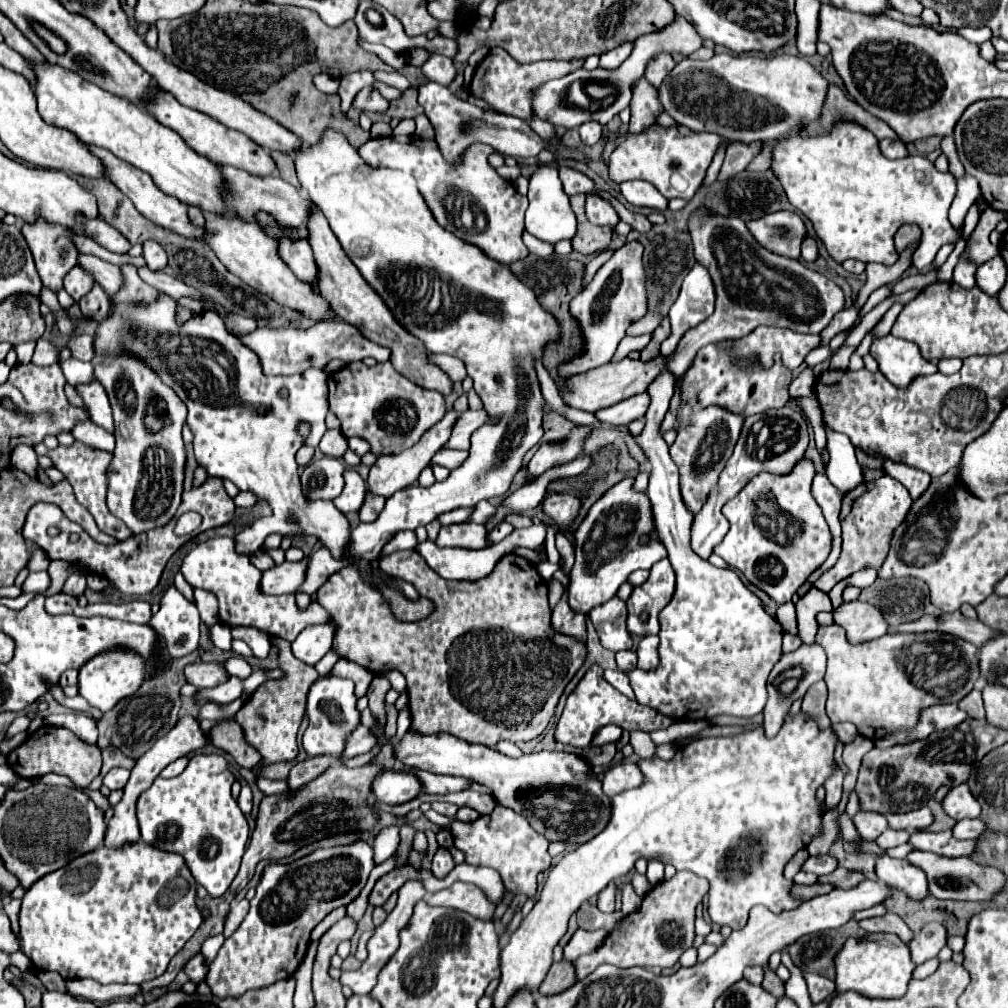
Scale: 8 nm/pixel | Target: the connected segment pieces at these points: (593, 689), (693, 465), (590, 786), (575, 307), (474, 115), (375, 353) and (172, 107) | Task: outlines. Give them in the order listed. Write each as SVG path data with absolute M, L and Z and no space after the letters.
M591 665L587 669L587 673L583 675L583 679L577 683L577 687L573 689L573 693L567 697L565 709L555 725L555 741L563 743L563 745L571 745L571 747L587 747L591 743L591 735L603 727L603 725L619 725L621 729L627 731L657 731L657 729L665 729L673 723L671 717L661 715L659 711L653 711L651 707L639 705L633 699L627 699L625 695L621 695L615 687L611 687L605 677L603 677L603 669L599 665Z
M695 407L695 411L687 411L687 423L683 423L683 427L677 427L677 439L669 449L671 459L679 467L683 503L693 515L697 515L703 503L707 503L711 487L715 487L727 459L733 453L741 425L743 417L733 415L731 411L723 411L723 407Z
M407 731L395 747L395 757L407 767L457 775L489 787L497 803L525 815L531 827L549 841L581 845L601 833L611 819L611 799L603 795L603 785L591 771L587 759L575 753L539 751L511 759L491 747L463 743L463 739L455 739L455 735L415 735Z
M627 241L619 247L613 257L601 265L591 283L571 301L571 313L579 319L581 331L585 337L585 353L569 363L559 367L561 377L571 377L605 365L613 359L619 341L625 337L627 327L641 319L647 311L647 295L645 295L645 271L641 263L643 245L639 241Z
M425 83L419 89L419 105L425 109L425 115L435 127L435 135L437 135L435 141L439 143L439 149L443 151L443 157L449 163L459 163L459 155L463 155L463 151L475 143L491 145L501 155L511 155L521 159L537 157L539 151L545 147L545 141L523 119L503 115L495 109L481 109L465 99L459 99L439 83Z
M319 321L309 329L295 329L295 327L255 329L253 333L239 339L259 355L265 373L271 373L271 375L295 375L295 373L303 373L309 367L323 369L325 363L329 363L331 359L341 359L343 363L361 361L365 357L373 357L377 361L389 359L389 351L385 347L375 345L373 341L363 337L359 329L343 321L339 323Z
M167 91L157 93L155 99L149 101L147 111L151 111L155 115L155 119L159 119L159 123L163 123L169 129L177 131L191 149L195 149L199 155L211 159L213 163L231 163L233 167L243 167L243 171L251 171L251 175L275 175L275 171L277 171L277 165L275 165L273 157L263 147L253 143L243 133L227 129L225 125L221 125L219 121L211 119L209 115L203 115L203 113L199 113L195 109L183 107Z

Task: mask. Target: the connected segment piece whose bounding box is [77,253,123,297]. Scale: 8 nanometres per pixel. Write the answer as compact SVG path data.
M79 255L79 261L77 261L83 269L87 269L93 279L105 289L105 293L111 297L115 295L115 291L119 291L121 287L121 281L123 281L123 275L119 271L117 265L111 265L107 261L101 261L99 257L93 257L93 255Z

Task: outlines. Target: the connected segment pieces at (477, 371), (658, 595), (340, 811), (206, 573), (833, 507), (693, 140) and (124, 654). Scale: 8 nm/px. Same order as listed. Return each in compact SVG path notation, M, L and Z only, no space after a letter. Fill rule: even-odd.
M331 129L323 135L321 143L297 151L295 167L301 187L307 189L309 199L327 217L343 251L355 263L367 283L371 283L371 287L381 295L393 315L413 335L423 339L431 353L447 353L457 359L463 355L467 375L475 383L475 393L481 397L487 415L491 415L491 419L499 419L499 423L487 423L487 427L479 427L479 431L475 431L471 437L469 457L463 461L463 467L451 471L445 481L435 481L427 489L411 485L397 491L387 499L375 523L359 523L353 529L349 553L353 557L375 559L381 547L397 531L417 529L419 525L431 523L439 513L457 507L473 507L481 499L507 493L515 473L521 469L523 455L535 443L539 443L543 435L541 415L545 399L541 395L535 363L543 359L543 351L549 343L561 341L561 325L549 311L543 311L531 287L517 281L507 265L483 255L479 247L465 243L451 231L443 229L431 215L413 177L405 175L403 171L369 167L341 133Z
M661 559L651 567L649 579L633 587L627 599L627 629L635 635L657 635L659 633L659 611L671 601L675 591L675 573L667 559Z
M343 765L339 767L331 767L325 773L321 773L317 779L313 779L311 783L307 783L307 787L301 787L299 791L289 791L285 795L269 795L263 797L261 805L259 805L259 817L257 817L257 827L251 835L249 847L241 859L241 867L237 877L233 879L231 887L221 895L221 897L207 897L207 899L197 899L197 907L201 911L209 911L209 917L203 917L203 923L199 927L199 931L187 941L187 945L183 947L183 951L179 951L177 955L171 959L167 971L149 981L149 983L141 983L141 993L149 993L155 987L167 987L175 975L181 971L181 963L185 959L191 959L195 953L199 953L203 939L207 939L209 935L221 933L225 937L229 937L239 923L243 921L243 917L249 911L249 901L241 899L241 901L233 901L235 895L247 885L247 881L251 879L255 865L263 859L273 859L279 861L287 855L291 855L295 849L299 849L301 845L307 845L311 841L319 841L327 835L335 835L335 833L345 833L345 831L355 831L355 829L367 829L375 823L375 809L367 811L367 805L373 805L373 797L371 797L371 781L381 773L381 767L377 765L365 765L359 769L347 769ZM229 903L231 903L231 911L229 911ZM227 917L227 919L225 919ZM225 923L225 929L223 929Z
M213 537L191 549L181 563L181 573L191 587L201 587L215 593L219 601L219 619L229 627L255 627L263 633L293 641L305 627L329 621L329 613L311 601L307 609L299 609L295 595L267 595L259 587L261 571L251 563L247 555L235 553L235 541L231 537Z
M817 473L813 479L813 487L811 487L811 495L821 503L823 507L823 515L829 523L829 528L833 531L832 550L829 557L823 565L809 576L809 581L803 583L803 587L799 589L799 595L805 595L805 591L815 583L827 569L833 567L839 558L841 552L841 525L839 525L839 511L841 511L841 501L843 501L843 491L839 491L835 485L829 483L829 479L825 477L825 473Z
M653 125L639 135L629 135L623 143L617 145L617 149L609 157L609 177L615 183L623 183L629 179L645 179L645 181L653 183L661 191L661 195L665 195L667 199L681 197L681 199L689 201L695 195L695 191L699 189L701 181L705 179L705 171L707 171L719 143L721 143L721 137L715 133L695 133L695 131L689 131L687 127L665 129L661 125Z
M113 649L103 655L97 655L95 659L89 659L81 669L79 669L79 695L95 709L99 711L109 711L119 699L133 695L139 685L143 683L143 661L139 655L127 651L127 649Z

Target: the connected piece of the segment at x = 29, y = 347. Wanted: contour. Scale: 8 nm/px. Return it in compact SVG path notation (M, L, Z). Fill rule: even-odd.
M35 341L17 345L17 361L19 363L29 363L31 361L31 355L33 355L33 349L35 349Z

